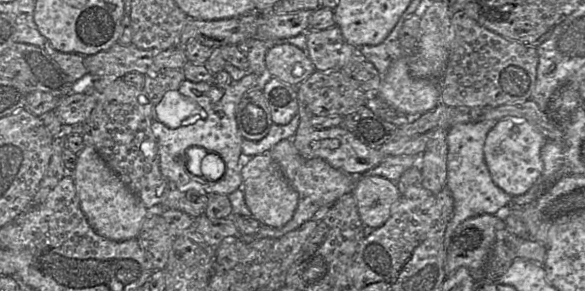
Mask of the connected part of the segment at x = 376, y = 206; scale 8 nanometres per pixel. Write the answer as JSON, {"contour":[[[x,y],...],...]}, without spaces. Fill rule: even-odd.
{"contour":[[[367,175],[358,178],[352,194],[362,223],[373,229],[388,220],[401,196],[396,183],[380,176]]]}

